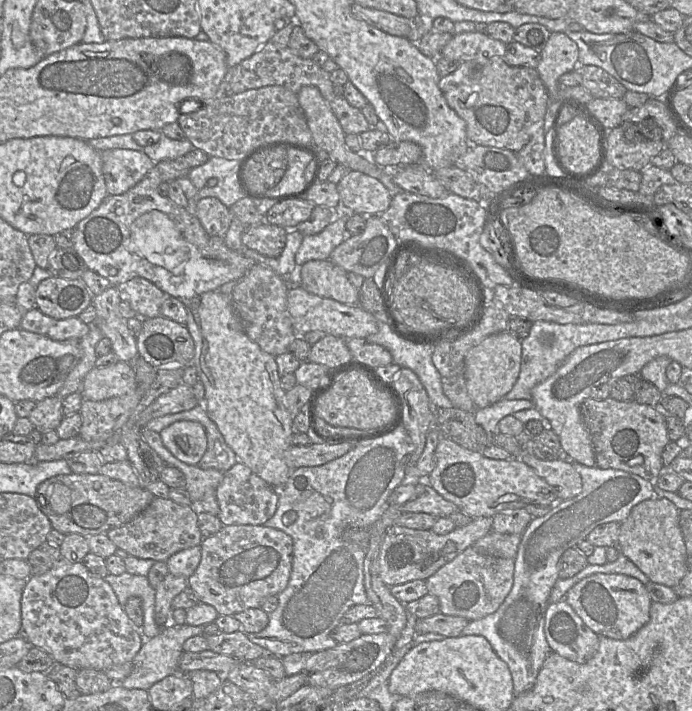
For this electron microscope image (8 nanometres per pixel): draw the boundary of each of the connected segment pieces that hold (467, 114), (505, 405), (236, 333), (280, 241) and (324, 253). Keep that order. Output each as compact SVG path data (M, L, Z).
M477 57L462 62L451 74L439 81L448 105L466 122L466 133L471 145L505 148L519 152L530 140L537 123L544 120L550 96L536 68L512 66L503 57Z
M502 399L491 406L477 409L474 413L474 417L477 424L483 427L488 435L492 435L494 444L494 436L500 432L498 430L500 420L517 411L530 409L532 407L534 407L534 404L530 400Z
M215 290L183 301L187 310L186 327L195 345L192 364L205 389L204 402L208 417L236 454L237 461L249 467L275 489L282 488L291 475L291 469L285 461L285 452L291 447L294 432L293 420L285 406L285 392L280 385L276 356L264 352L249 339L234 310L231 296Z
M267 221L247 227L241 240L249 249L261 255L277 258L281 255L286 243L286 230Z
M341 216L327 225L320 233L303 236L296 252L295 262L299 267L311 260L329 260L332 251L352 235L346 229L348 216Z

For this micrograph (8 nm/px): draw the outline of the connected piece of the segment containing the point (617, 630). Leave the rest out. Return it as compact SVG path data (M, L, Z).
M596 573L588 576L569 589L565 600L592 631L615 640L629 638L650 620L652 600L645 585L625 574Z

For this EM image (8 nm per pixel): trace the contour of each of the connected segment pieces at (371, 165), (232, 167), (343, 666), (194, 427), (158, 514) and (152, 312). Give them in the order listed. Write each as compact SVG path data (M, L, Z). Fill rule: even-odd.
M303 86L297 93L299 105L305 115L308 128L312 134L316 150L325 152L331 160L337 164L342 164L349 170L362 172L373 178L378 179L381 175L382 167L376 165L371 159L371 152L359 153L352 152L345 143L345 133L343 132L339 121L332 112L329 104L323 98L320 91L314 86Z
M210 157L200 166L191 168L187 178L198 189L197 196L193 199L196 203L202 198L215 197L226 207L231 207L235 202L245 197L240 187L240 160L228 160L219 157ZM216 178L217 184L208 187L207 181Z
M389 632L362 634L348 642L338 643L335 647L312 653L303 670L311 686L338 689L356 682L368 674L375 674L390 655L397 638Z
M177 421L164 428L160 433L167 450L181 462L195 466L207 449L204 427L194 421Z
M154 498L150 505L127 524L107 532L107 537L116 546L140 559L166 562L173 554L200 546L203 537L197 525L198 509L191 506L179 505L172 500Z
M135 277L116 286L121 301L126 302L146 319L160 315L166 294L152 282Z

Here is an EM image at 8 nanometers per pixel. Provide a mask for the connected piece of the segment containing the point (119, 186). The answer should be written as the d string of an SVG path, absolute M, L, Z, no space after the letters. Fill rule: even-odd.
M111 149L101 152L102 174L109 195L121 195L139 183L155 163L143 152Z

